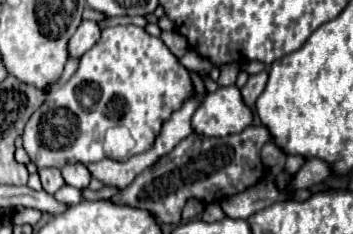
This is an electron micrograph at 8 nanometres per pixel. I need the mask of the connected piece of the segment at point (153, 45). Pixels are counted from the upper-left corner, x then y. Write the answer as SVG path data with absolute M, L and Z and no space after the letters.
M136 25L108 27L102 29L100 41L80 57L80 65L70 81L52 89L46 101L34 111L22 135L24 149L38 169L60 169L70 157L72 163L88 165L106 157L102 149L106 129L124 125L136 141L134 155L144 153L154 145L162 123L170 119L192 93L190 71L180 65L160 37L152 37Z

